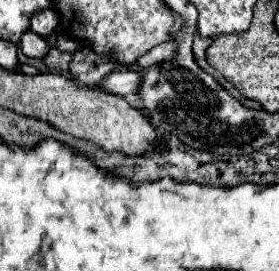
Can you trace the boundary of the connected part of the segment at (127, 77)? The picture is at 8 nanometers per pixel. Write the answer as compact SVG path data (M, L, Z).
M119 68L119 70L107 74L107 76L97 84L97 88L105 90L105 92L109 92L109 94L127 96L127 94L131 94L131 92L137 92L139 80L141 80L141 72L139 72L139 70Z

